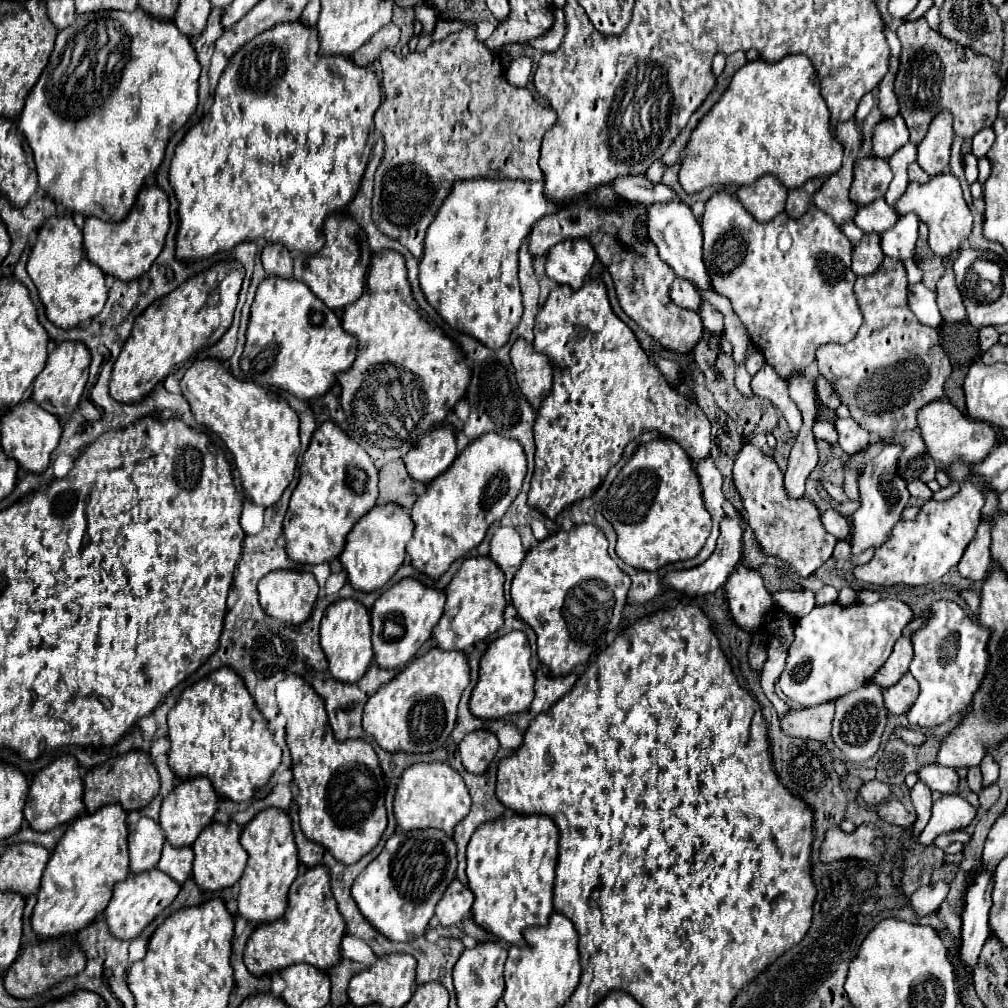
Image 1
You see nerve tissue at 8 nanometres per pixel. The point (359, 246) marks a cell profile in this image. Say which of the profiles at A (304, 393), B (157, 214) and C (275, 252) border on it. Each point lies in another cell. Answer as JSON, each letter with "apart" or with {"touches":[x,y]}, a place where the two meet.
{"A":{"touches":[314,293]},"B":"apart","C":{"touches":[293,264]}}

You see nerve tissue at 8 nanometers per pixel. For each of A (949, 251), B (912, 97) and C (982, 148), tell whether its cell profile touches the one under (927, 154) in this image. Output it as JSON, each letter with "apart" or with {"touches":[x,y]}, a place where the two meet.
{"A":{"touches":[938,174]},"B":{"touches":[933,117]},"C":"apart"}

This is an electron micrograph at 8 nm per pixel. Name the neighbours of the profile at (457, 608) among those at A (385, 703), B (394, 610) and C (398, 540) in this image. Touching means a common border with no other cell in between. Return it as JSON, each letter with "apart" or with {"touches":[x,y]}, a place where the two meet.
{"A":{"touches":[448,650]},"B":{"touches":[442,612]},"C":"apart"}

